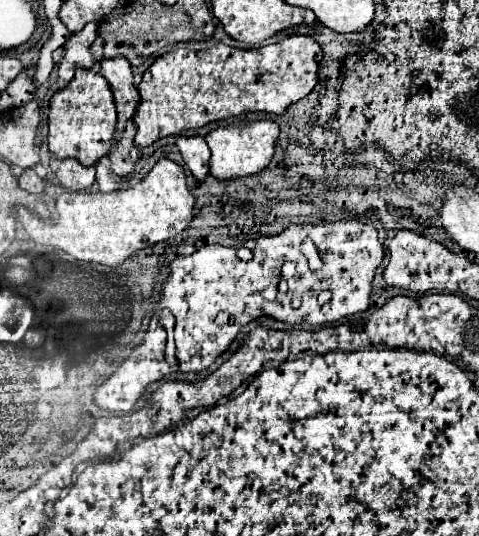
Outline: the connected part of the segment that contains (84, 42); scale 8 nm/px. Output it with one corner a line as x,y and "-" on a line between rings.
87,23
87,27
83,27
83,31
71,35
67,39
67,43
63,45
65,55
59,63
59,77
67,83
71,81
73,73
77,67
93,67
93,51
91,51
91,43
97,37
97,23

